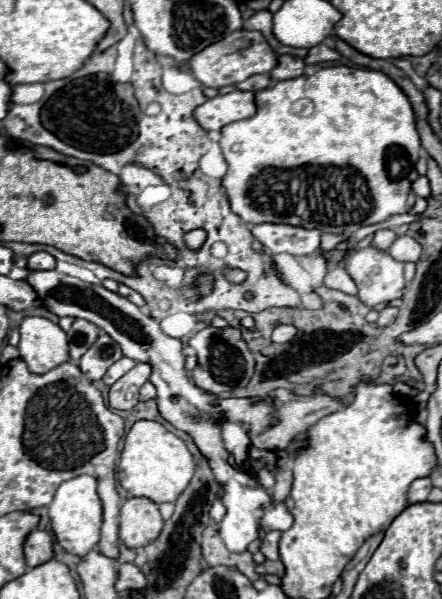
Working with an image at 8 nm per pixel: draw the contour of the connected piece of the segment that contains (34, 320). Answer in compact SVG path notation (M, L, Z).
M27 316L23 318L19 332L19 356L27 362L31 372L45 374L69 360L67 334L59 324L41 316Z

